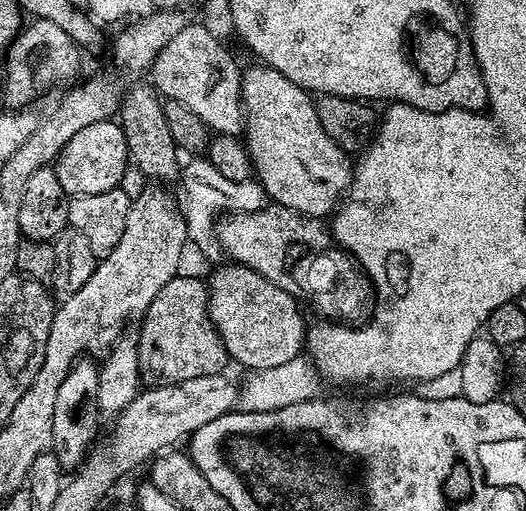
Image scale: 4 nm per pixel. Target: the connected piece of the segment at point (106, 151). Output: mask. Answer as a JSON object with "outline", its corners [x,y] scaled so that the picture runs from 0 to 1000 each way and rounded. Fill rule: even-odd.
{"outline":[[[209,233],[177,239],[169,247],[162,247],[162,254],[146,254],[146,262],[139,262],[139,270],[131,270],[131,278],[124,278],[101,327],[116,364],[127,374],[129,386],[139,386],[154,380],[200,380],[200,372],[224,368],[243,319],[245,307],[234,249],[217,233]]]}

